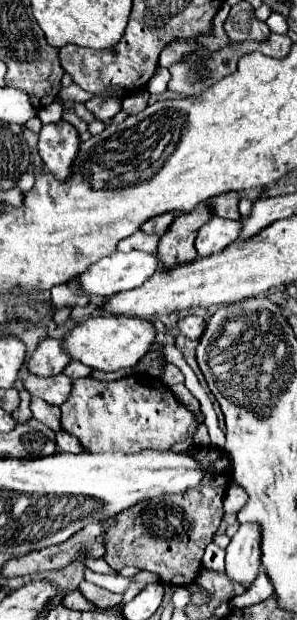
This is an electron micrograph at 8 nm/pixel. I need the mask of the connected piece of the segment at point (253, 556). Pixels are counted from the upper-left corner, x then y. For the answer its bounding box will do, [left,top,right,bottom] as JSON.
[225,525,261,587]

